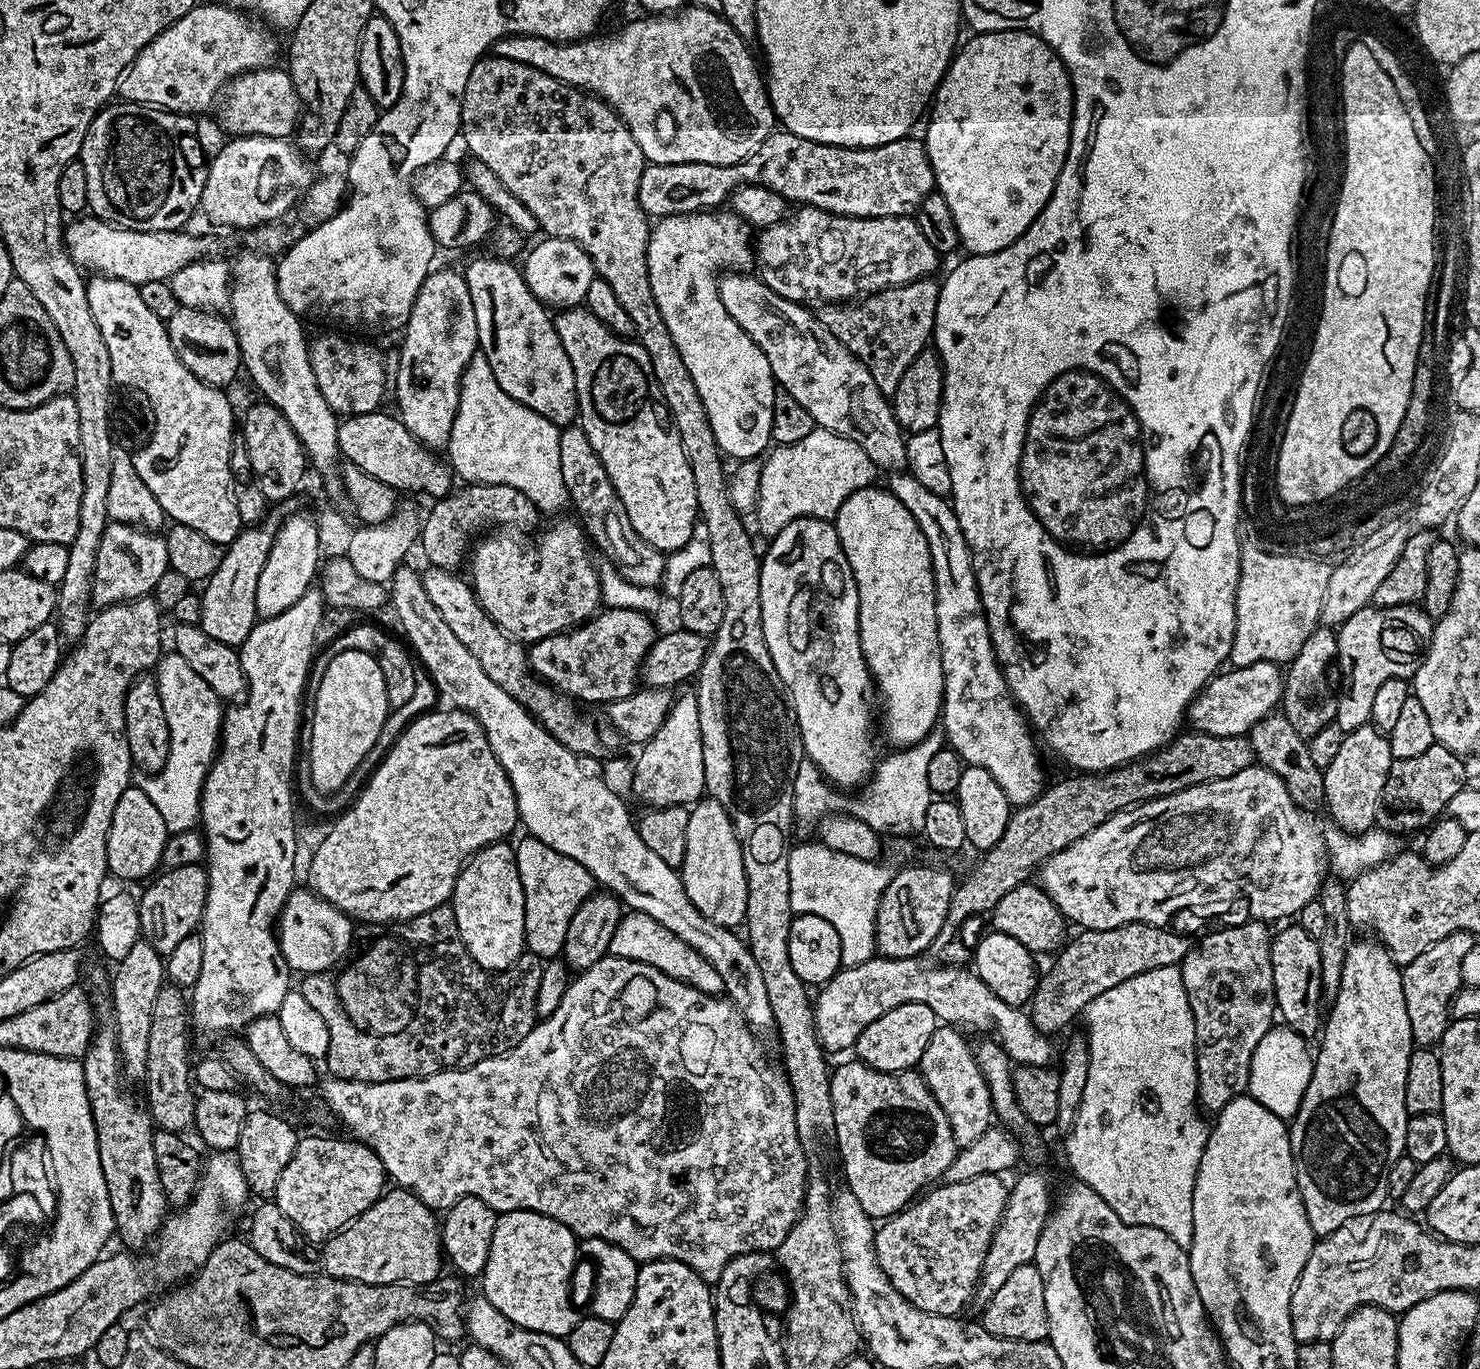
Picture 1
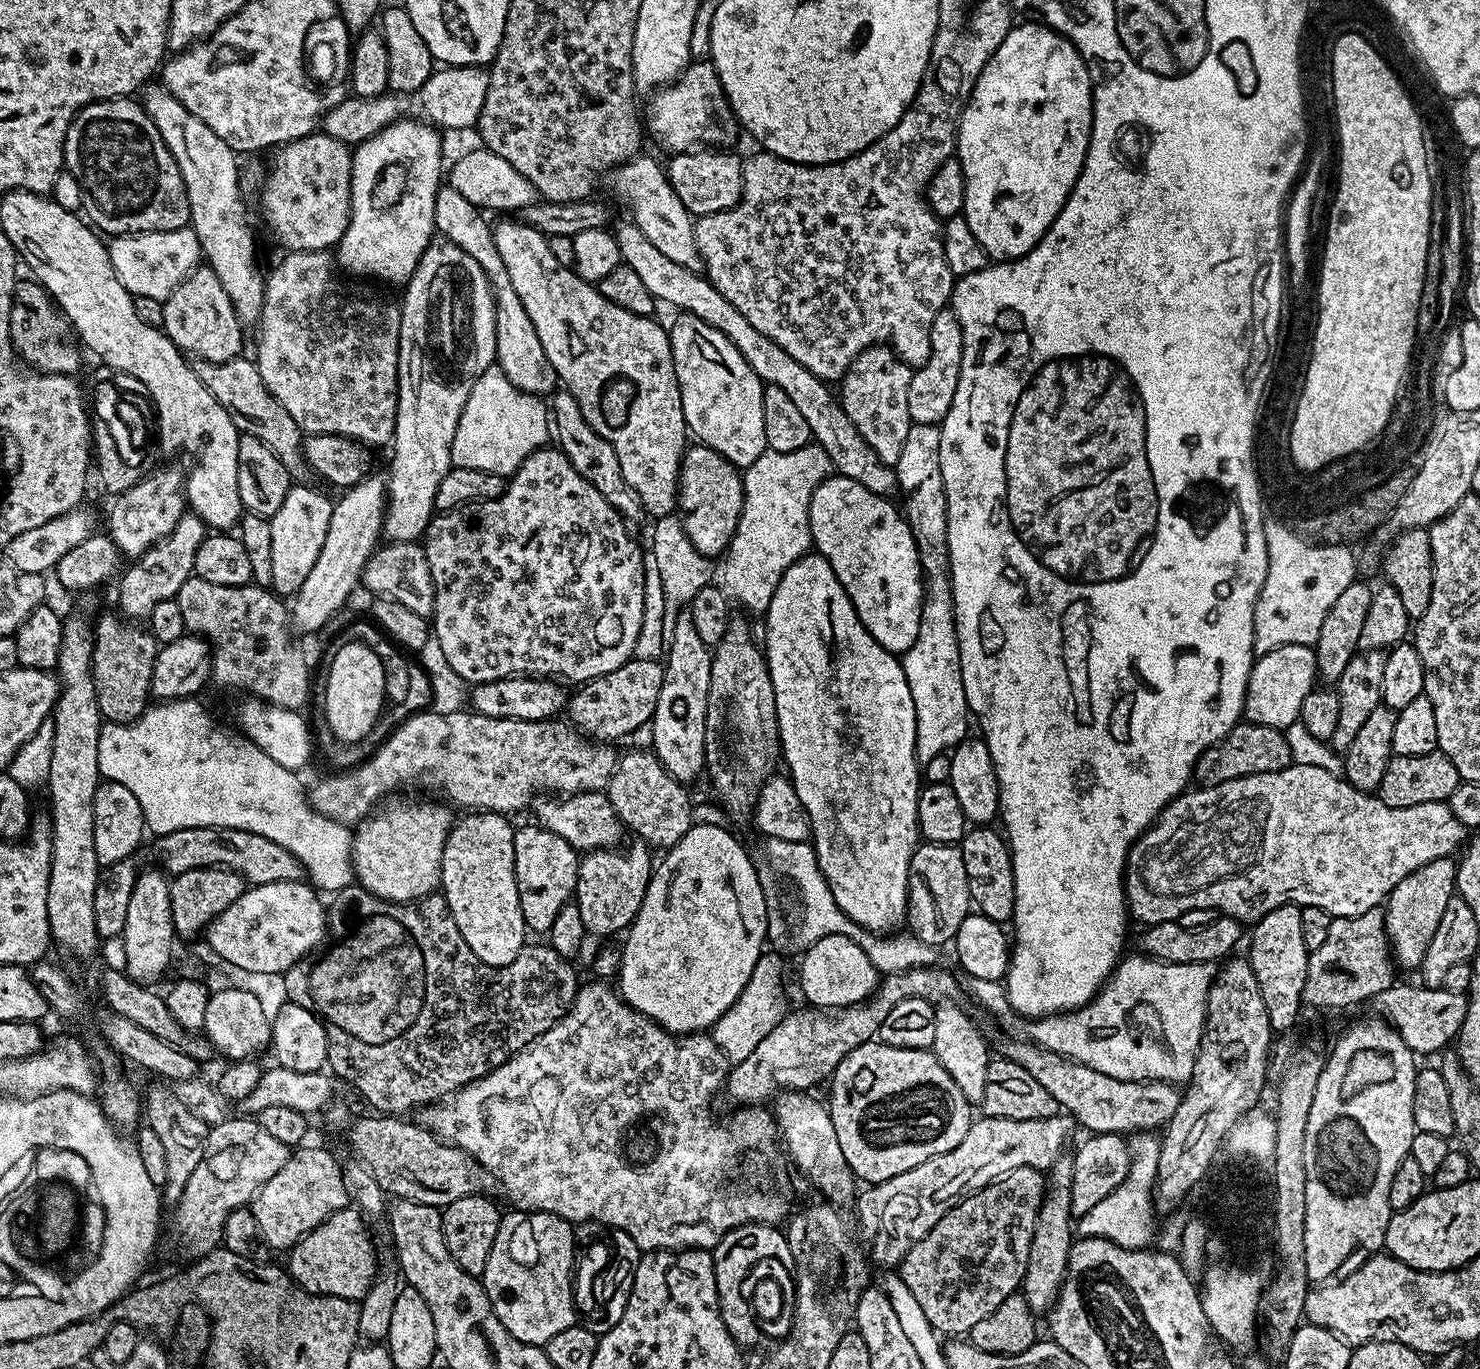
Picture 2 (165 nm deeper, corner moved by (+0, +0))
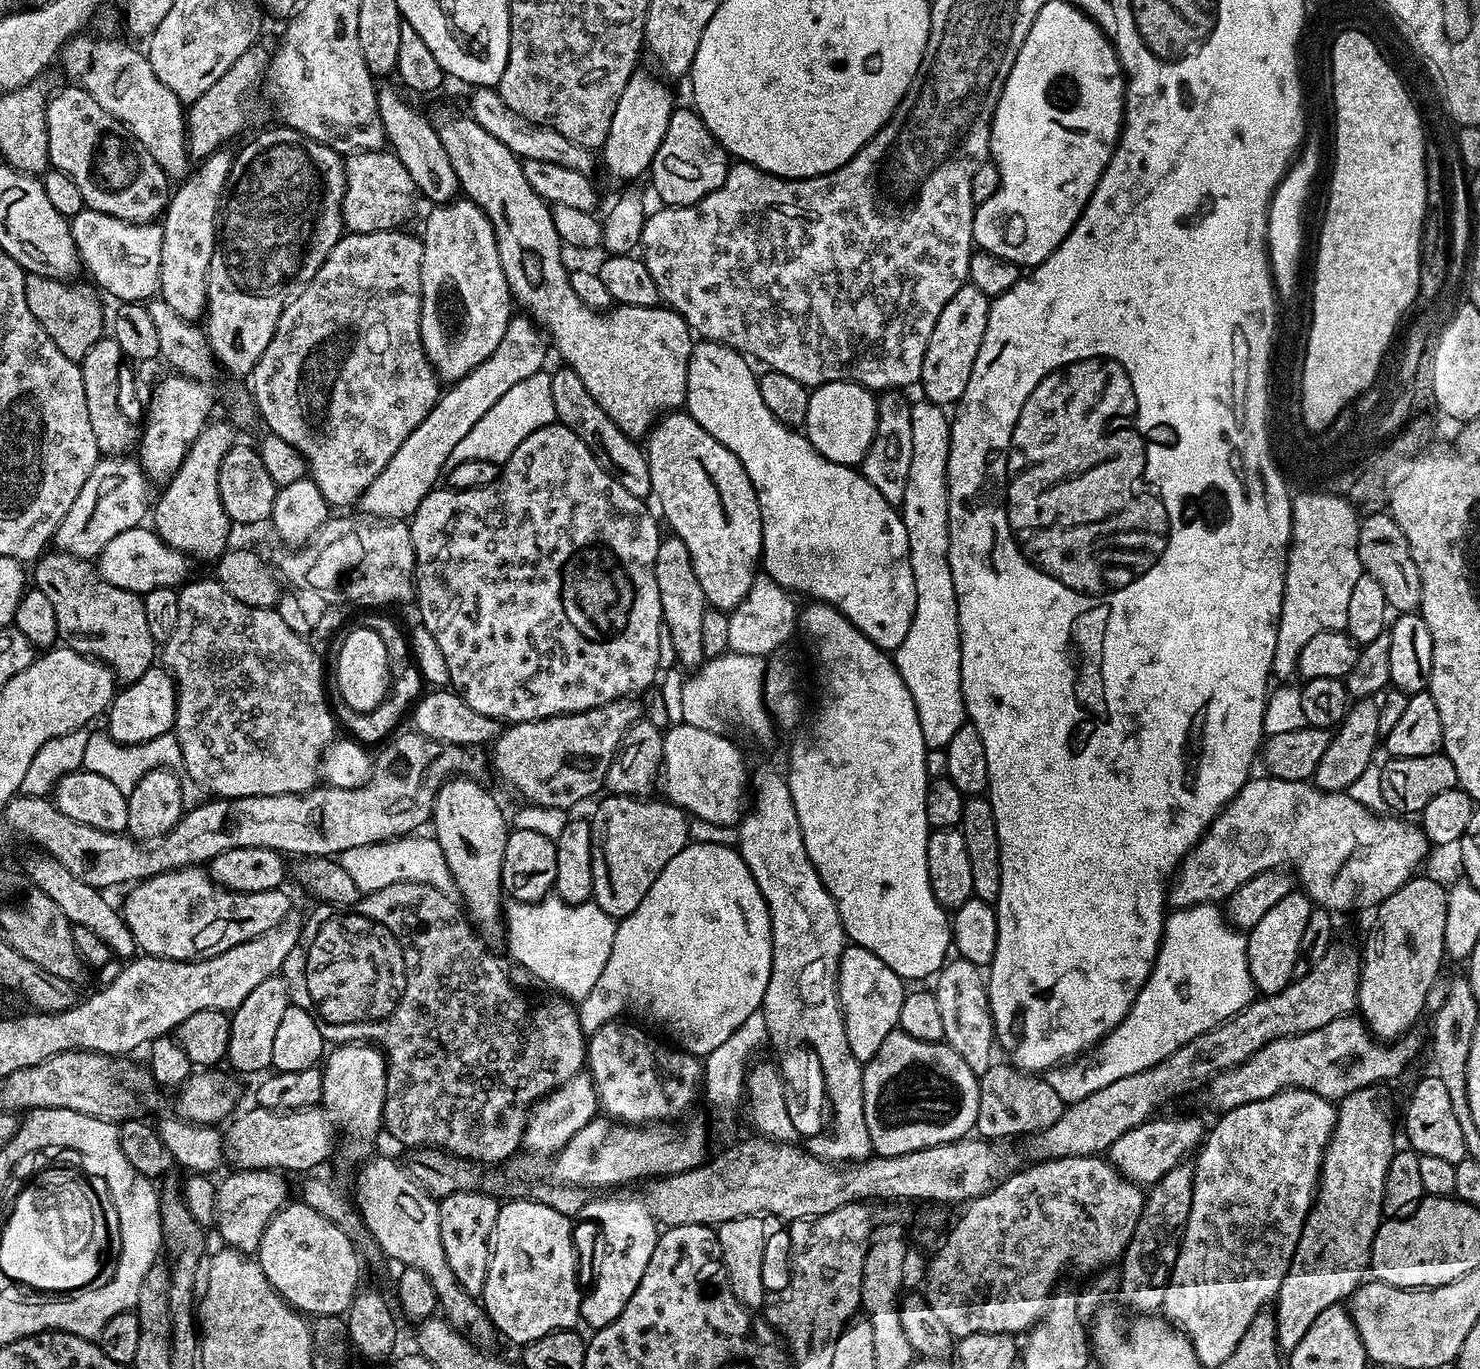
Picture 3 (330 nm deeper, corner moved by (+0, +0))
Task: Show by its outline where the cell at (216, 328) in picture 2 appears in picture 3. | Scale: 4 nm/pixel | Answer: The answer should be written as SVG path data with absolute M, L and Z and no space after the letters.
M228 150L212 152L205 160L195 165L194 171L179 185L180 188L171 193L168 207L162 213L162 262L160 263L159 299L164 300L182 318L193 322L203 317L208 307L208 271L210 258L214 258L216 245L216 229L218 227L218 209L228 183L228 175L232 169L233 153Z

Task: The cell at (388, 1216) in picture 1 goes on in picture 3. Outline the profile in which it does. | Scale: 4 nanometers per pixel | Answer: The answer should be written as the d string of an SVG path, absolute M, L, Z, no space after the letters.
M289 1202L280 1209L278 1214L274 1214L274 1218L268 1223L262 1234L258 1263L266 1274L270 1286L274 1286L276 1293L284 1297L297 1312L307 1314L312 1318L318 1316L343 1317L361 1287L362 1259L359 1251L346 1234L342 1234L342 1230L338 1230L338 1226L334 1226L334 1222L330 1222L330 1218L322 1218L322 1214L318 1214L318 1210L310 1210L310 1206L306 1206L303 1202Z

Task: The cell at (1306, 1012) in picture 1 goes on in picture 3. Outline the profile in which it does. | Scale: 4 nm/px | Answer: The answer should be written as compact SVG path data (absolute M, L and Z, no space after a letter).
M1293 890L1273 906L1248 933L1248 965L1253 989L1265 996L1273 996L1291 984L1296 976L1296 963L1300 957L1302 930L1306 930L1306 918L1310 918L1313 903L1303 891Z

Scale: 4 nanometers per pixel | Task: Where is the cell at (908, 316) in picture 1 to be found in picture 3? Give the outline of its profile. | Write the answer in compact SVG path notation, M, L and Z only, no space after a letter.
M888 390L876 401L878 410L878 426L874 434L874 442L870 442L870 450L866 450L864 460L858 470L894 506L904 503L906 482L910 478L910 454L914 454L914 430L910 430L910 414L912 404L905 393L900 390Z

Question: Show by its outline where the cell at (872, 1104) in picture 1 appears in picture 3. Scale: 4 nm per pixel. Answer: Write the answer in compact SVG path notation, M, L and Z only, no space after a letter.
M899 1030L886 1034L886 1042L882 1042L874 1058L866 1061L862 1074L862 1102L866 1108L866 1130L870 1130L873 1153L877 1156L897 1156L965 1139L976 1127L979 1097L977 1073L972 1072L962 1058L958 1058L949 1044L922 1042Z

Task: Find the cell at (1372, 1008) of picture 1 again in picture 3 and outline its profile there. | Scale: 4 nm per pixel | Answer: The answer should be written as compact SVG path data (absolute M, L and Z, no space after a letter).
M1380 1086L1359 1088L1339 1101L1336 1125L1320 1167L1316 1198L1274 1301L1281 1353L1292 1352L1302 1342L1306 1330L1310 1330L1322 1310L1347 1301L1369 1271L1372 1243L1384 1216L1382 1194L1386 1170L1398 1151L1398 1128L1392 1125L1392 1104L1382 1089Z

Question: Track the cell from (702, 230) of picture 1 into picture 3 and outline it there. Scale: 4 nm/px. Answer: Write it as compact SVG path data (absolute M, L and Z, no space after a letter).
M697 339L692 345L690 362L688 363L686 411L709 434L718 438L718 442L722 442L722 446L726 446L726 450L730 450L736 455L738 462L742 462L742 466L754 486L762 514L763 569L769 578L781 584L785 590L791 590L796 594L805 592L808 598L813 601L832 605L854 626L858 626L858 630L862 634L866 634L866 638L870 638L870 642L874 642L885 650L895 650L898 646L902 646L902 638L906 638L906 630L910 630L910 622L914 618L914 606L916 605L914 570L910 566L910 546L906 538L903 515L897 511L893 504L886 502L886 498L882 498L882 494L878 494L878 490L874 490L874 486L870 486L870 482L866 482L864 475L855 467L830 462L822 454L818 454L818 450L814 450L814 446L808 441L807 435L803 431L787 428L782 422L778 422L778 418L774 418L774 414L770 414L770 410L766 410L766 402L762 402L760 382L757 373L755 371L752 373L751 366L753 367L741 353L734 351L734 349L727 348L724 344L715 344L712 340Z

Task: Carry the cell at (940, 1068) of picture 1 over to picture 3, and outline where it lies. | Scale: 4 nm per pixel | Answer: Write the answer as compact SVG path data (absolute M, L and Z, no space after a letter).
M959 958L952 959L949 959L934 977L934 983L936 983L934 991L938 998L938 1010L942 1013L943 1043L949 1044L958 1054L958 1058L962 1058L962 1062L966 1062L966 1066L970 1066L972 1072L979 1074L992 1067L994 1063L992 1048L994 1052L994 1045L996 1044L996 1031L992 1025L992 1011L988 1001L986 976L977 965L970 961Z

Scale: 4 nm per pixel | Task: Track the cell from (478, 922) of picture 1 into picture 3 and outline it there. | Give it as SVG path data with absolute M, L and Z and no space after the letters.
M476 778L444 781L432 807L430 824L436 827L434 838L438 846L442 846L442 854L446 854L446 866L450 866L452 882L455 891L460 891L459 899L466 915L484 933L496 932L499 928L501 931L502 928L502 854L506 854L510 823L504 817L499 802L480 782Z

